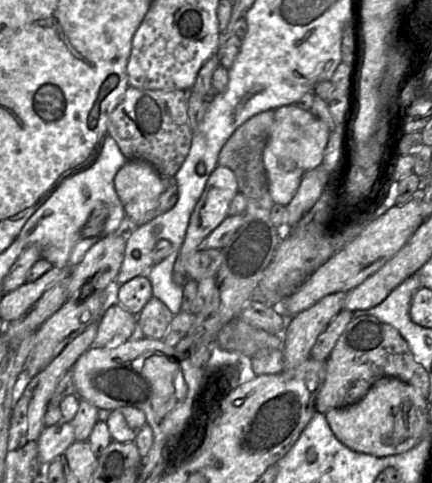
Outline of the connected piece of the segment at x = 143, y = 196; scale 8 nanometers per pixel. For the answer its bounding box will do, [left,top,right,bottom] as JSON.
[114,159,164,227]

